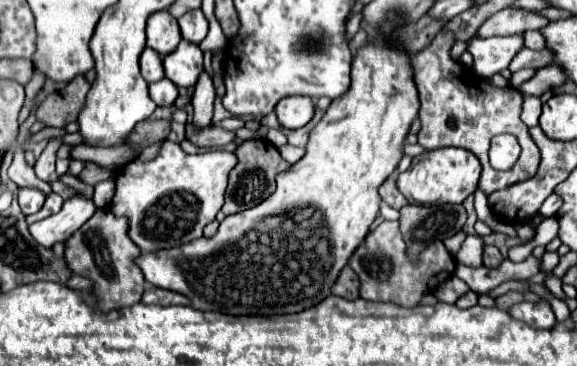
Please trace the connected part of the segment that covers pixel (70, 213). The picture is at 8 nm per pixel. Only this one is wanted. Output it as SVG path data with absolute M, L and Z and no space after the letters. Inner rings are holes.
M75 194L63 202L57 214L31 224L29 230L39 244L51 248L55 242L65 242L77 228L81 228L95 214L95 210L97 208L91 198Z

